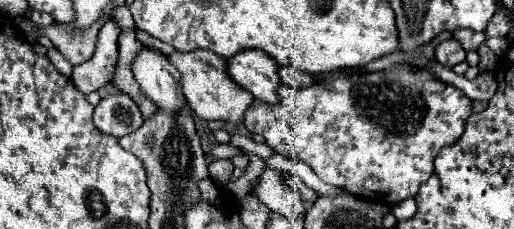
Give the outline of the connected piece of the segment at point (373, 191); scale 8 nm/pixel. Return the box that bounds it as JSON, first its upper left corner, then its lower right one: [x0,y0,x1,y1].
[245,70,471,206]

